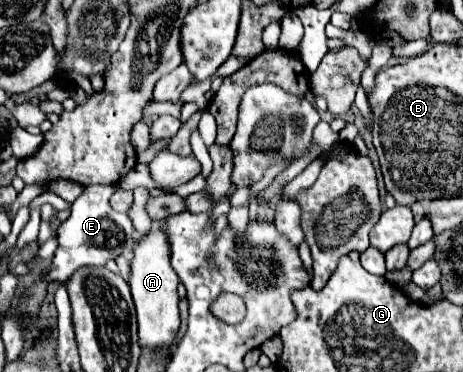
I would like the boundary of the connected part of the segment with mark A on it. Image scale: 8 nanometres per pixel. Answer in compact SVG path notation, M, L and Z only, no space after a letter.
M154 224L148 234L140 234L136 238L134 246L134 258L130 260L130 290L136 306L138 316L138 336L140 346L150 348L168 348L178 332L180 326L180 314L178 314L178 274L172 270L170 264L170 248L168 248L168 236L162 230L162 224Z

